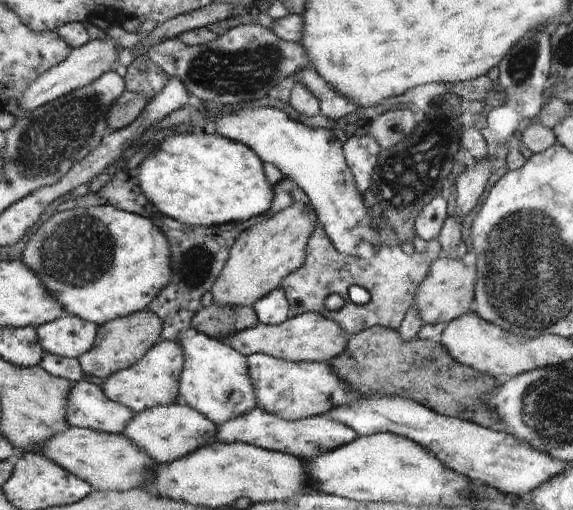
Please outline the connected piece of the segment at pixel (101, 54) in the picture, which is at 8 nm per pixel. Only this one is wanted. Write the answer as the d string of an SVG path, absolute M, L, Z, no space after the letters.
M108 35L104 40L91 40L87 44L71 50L71 55L64 60L63 64L58 64L51 71L46 72L36 80L34 84L30 84L19 101L19 108L22 112L32 112L46 104L59 100L64 94L70 94L78 88L83 88L92 84L96 78L99 78L104 72L113 71L118 64L118 48L116 42Z

